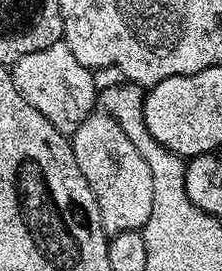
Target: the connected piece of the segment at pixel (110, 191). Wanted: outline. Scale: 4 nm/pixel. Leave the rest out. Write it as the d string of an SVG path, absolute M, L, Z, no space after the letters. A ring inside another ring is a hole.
M94 112L81 121L79 128L72 134L71 141L75 164L79 164L83 176L87 176L87 184L91 184L91 192L95 192L101 226L106 235L132 230L144 231L153 207L151 168L147 168L147 160L143 160L139 148L127 140L127 132L119 128L111 115Z

